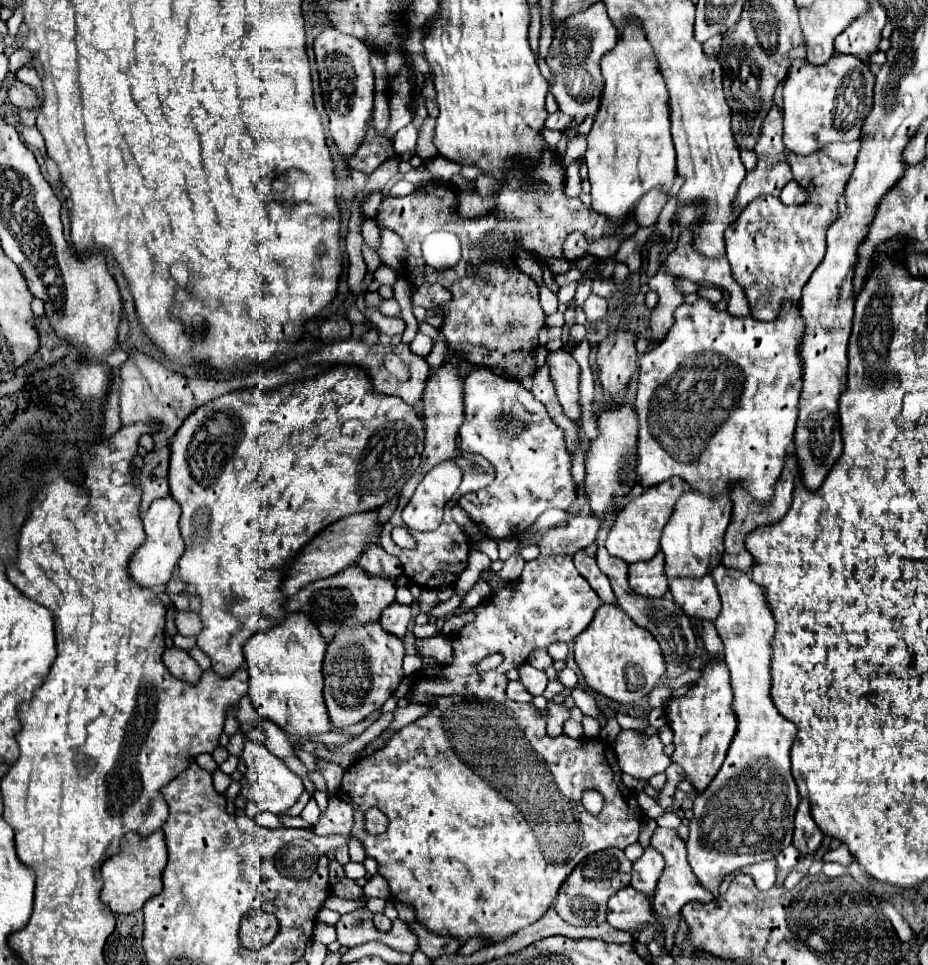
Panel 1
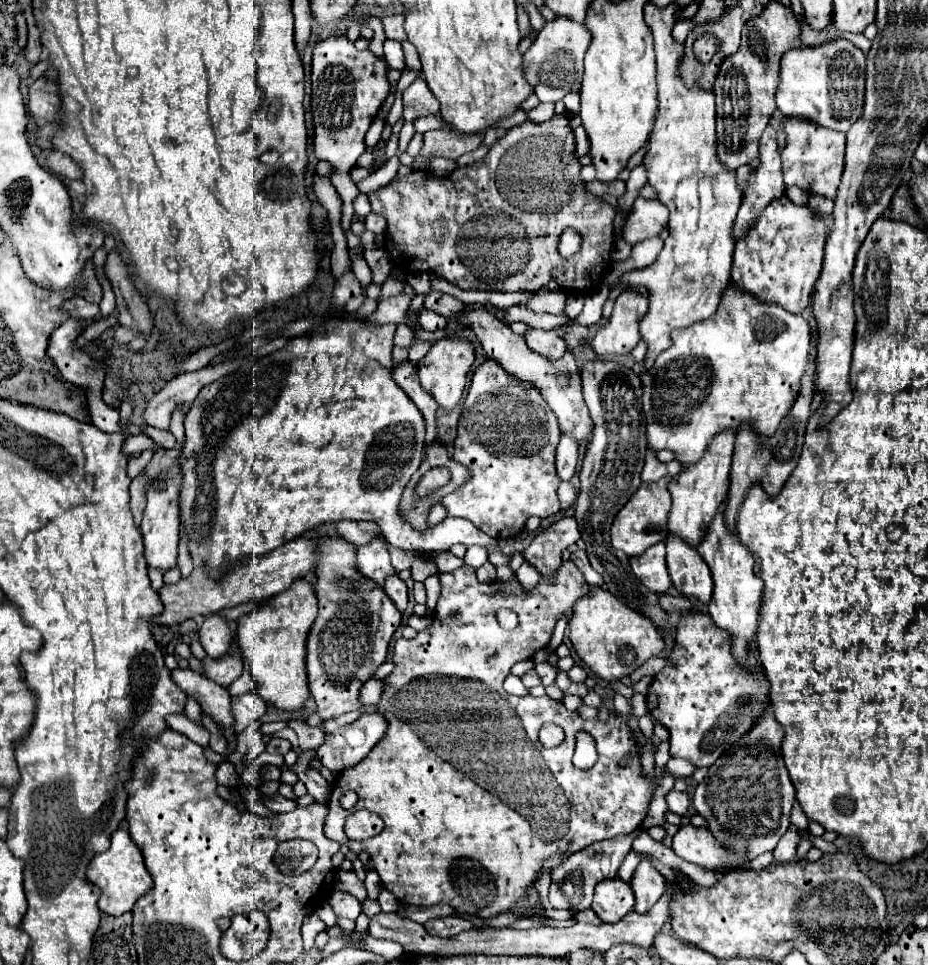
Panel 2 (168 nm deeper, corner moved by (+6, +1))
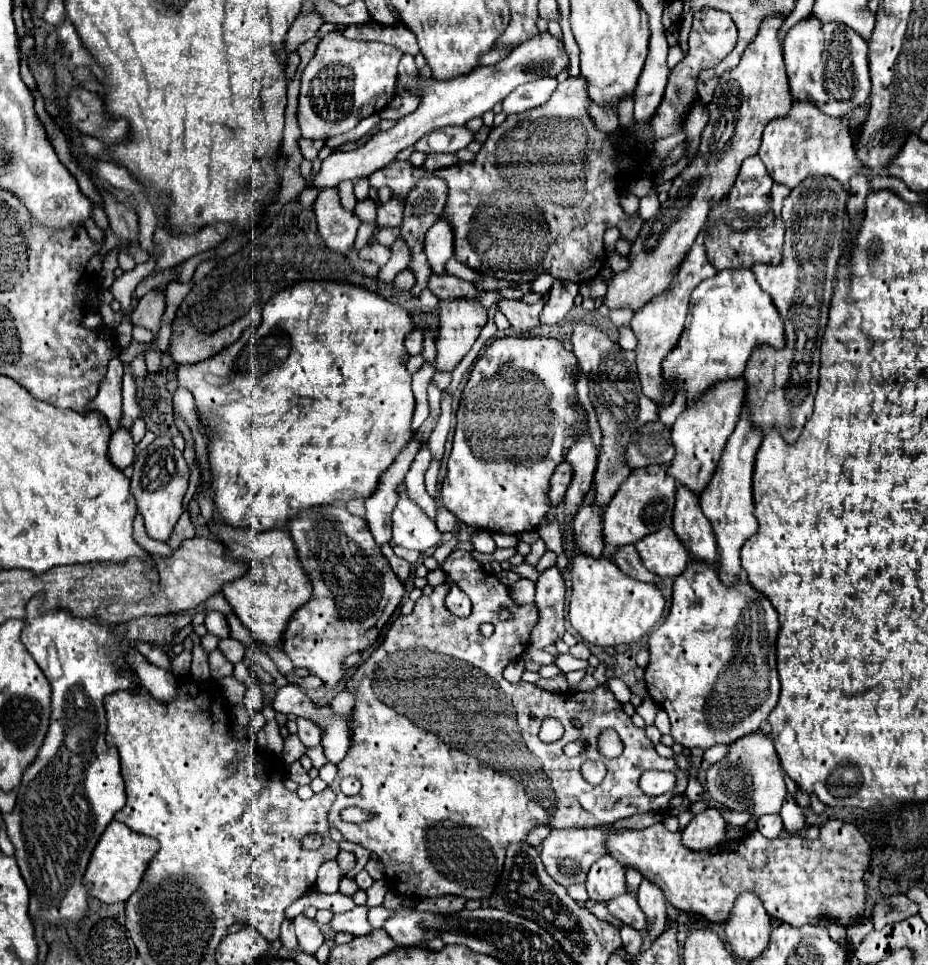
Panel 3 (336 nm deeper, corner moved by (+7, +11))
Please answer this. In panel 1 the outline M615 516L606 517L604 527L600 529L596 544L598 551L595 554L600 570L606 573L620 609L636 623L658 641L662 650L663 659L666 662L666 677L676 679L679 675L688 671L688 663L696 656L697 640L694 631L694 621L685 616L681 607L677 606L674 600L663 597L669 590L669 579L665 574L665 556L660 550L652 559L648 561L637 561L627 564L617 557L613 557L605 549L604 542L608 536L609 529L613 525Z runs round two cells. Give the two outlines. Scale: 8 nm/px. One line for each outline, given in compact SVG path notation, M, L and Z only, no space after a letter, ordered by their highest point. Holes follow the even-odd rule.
M614 515L606 517L604 527L600 529L598 537L596 538L595 543L597 544L598 551L595 557L598 567L600 567L602 572L606 573L620 609L622 609L636 625L649 631L654 639L658 641L660 650L662 650L663 659L666 662L666 677L669 680L676 679L679 675L688 671L688 663L696 656L697 640L694 631L694 621L685 616L684 611L681 607L677 606L674 600L667 597L641 597L640 594L636 594L630 589L628 583L628 564L610 555L604 545L606 536L608 536L609 529L611 525L613 525L614 519Z
M660 550L648 561L637 561L628 565L630 589L641 597L663 598L669 590L669 579L665 574L665 556Z

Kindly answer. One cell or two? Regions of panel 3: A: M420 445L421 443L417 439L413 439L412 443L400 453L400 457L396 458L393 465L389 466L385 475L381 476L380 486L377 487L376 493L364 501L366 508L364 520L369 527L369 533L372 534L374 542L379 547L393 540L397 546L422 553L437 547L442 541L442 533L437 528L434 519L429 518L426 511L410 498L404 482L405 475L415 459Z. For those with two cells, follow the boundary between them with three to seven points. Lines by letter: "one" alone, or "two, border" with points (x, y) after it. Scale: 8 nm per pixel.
A: two, border (403, 482), (400, 482), (395, 488), (396, 503), (392, 507), (390, 514), (392, 539)

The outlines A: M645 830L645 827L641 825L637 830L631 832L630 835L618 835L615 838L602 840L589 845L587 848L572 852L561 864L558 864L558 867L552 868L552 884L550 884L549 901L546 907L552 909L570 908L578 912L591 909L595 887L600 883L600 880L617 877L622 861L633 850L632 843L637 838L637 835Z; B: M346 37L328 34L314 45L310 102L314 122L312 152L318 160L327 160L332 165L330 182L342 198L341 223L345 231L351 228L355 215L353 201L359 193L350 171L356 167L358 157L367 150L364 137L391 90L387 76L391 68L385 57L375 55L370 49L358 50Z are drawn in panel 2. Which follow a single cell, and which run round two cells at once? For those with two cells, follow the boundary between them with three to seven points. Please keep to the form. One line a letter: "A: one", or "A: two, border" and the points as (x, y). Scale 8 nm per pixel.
A: one
B: one

